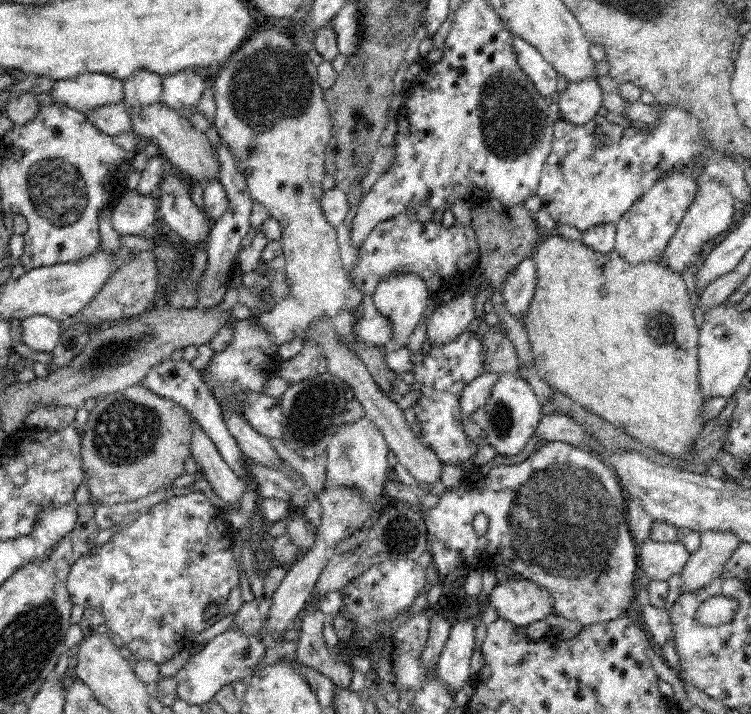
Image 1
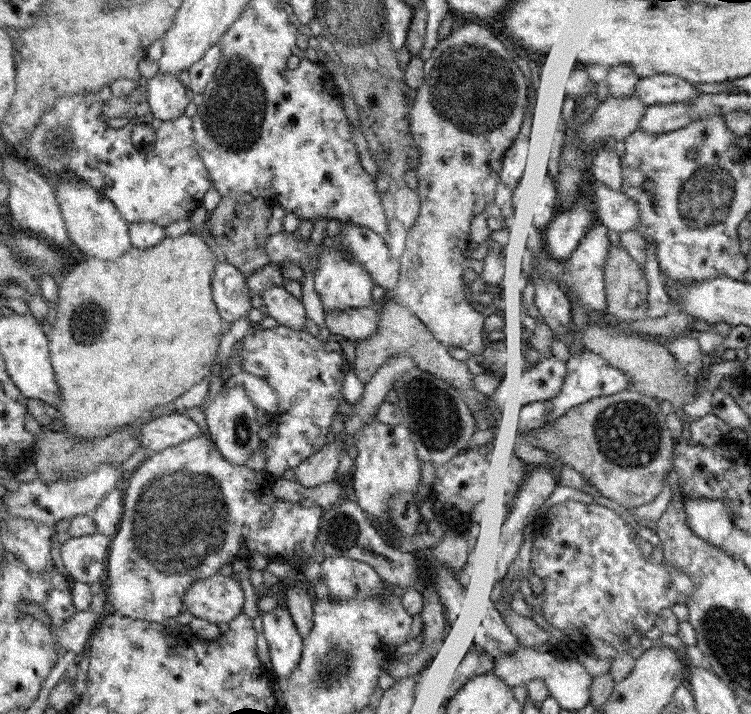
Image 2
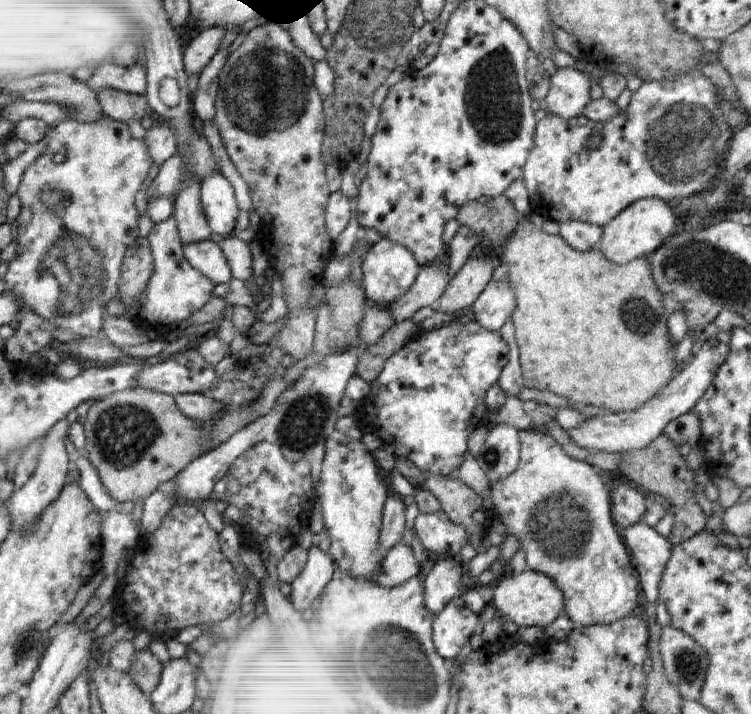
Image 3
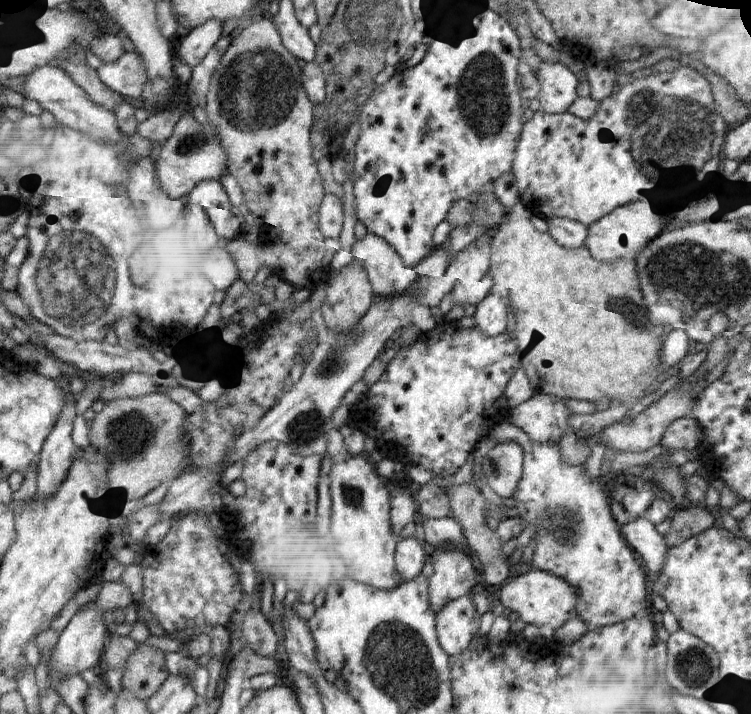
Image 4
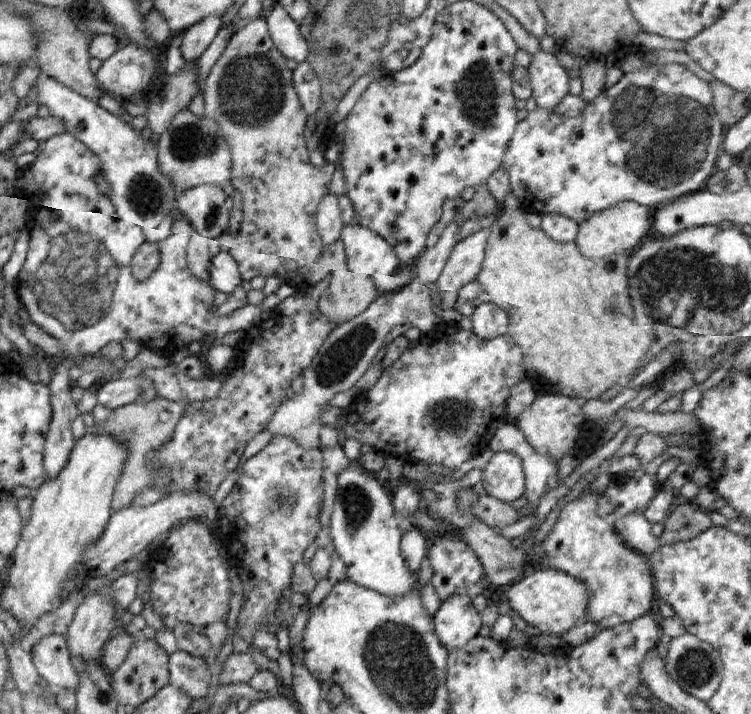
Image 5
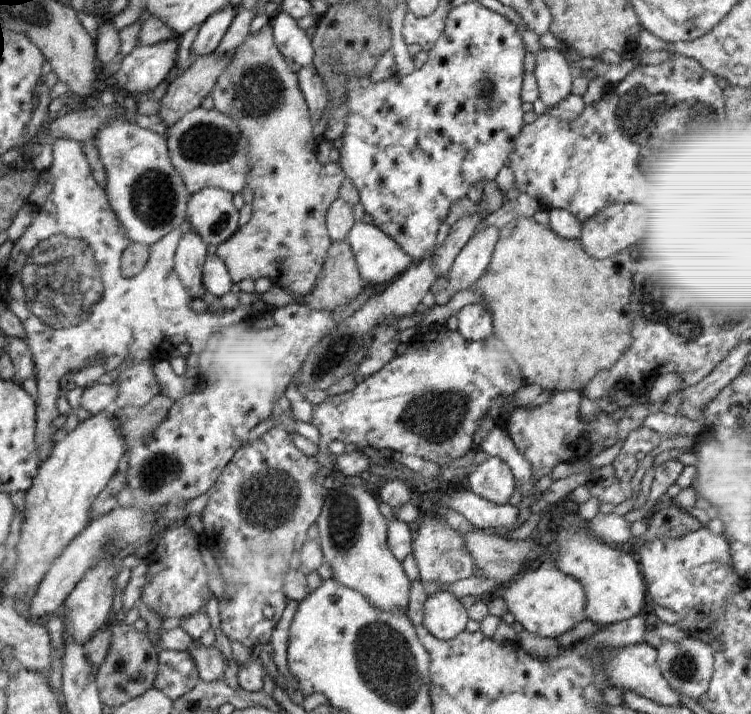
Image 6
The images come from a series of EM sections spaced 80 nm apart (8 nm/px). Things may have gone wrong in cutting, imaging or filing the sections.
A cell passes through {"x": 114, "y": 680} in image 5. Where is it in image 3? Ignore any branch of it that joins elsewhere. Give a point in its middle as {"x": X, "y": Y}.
{"x": 146, "y": 670}

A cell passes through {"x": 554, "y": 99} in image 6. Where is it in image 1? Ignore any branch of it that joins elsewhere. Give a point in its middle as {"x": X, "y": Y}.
{"x": 579, "y": 104}

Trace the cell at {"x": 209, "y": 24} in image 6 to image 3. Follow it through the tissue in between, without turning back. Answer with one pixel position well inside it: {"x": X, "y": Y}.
{"x": 200, "y": 52}

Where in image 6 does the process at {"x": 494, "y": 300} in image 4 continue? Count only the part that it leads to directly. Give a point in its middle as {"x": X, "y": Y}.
{"x": 474, "y": 323}

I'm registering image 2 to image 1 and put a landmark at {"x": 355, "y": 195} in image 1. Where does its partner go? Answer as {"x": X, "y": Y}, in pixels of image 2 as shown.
{"x": 386, "y": 193}

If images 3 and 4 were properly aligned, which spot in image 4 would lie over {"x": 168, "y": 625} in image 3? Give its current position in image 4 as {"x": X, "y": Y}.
{"x": 175, "y": 626}

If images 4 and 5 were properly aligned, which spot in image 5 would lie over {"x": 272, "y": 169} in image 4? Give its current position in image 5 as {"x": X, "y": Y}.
{"x": 269, "y": 168}

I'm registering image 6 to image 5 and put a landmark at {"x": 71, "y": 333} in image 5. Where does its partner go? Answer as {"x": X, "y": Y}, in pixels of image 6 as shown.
{"x": 61, "y": 331}

